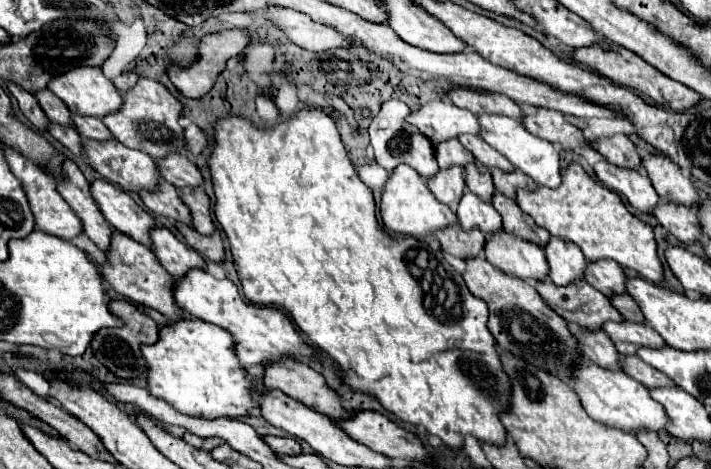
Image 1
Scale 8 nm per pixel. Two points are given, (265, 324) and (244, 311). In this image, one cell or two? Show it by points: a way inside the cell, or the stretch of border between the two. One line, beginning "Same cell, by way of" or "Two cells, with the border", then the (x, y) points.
Same cell, by way of (253, 323)

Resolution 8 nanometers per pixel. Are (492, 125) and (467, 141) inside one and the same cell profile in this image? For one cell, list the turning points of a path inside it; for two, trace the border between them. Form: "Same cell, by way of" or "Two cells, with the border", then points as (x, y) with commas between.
Two cells, with the border (480, 137), (489, 146), (503, 154), (513, 164), (514, 169)

